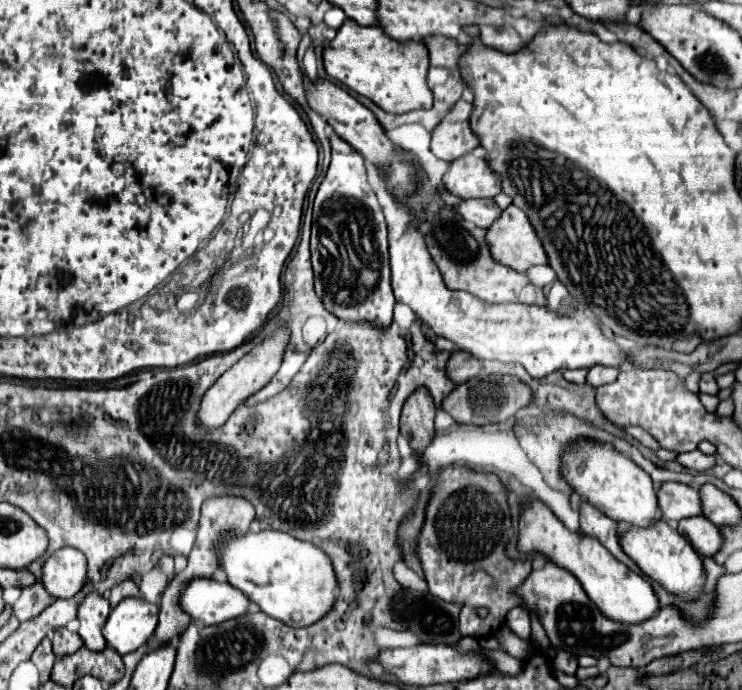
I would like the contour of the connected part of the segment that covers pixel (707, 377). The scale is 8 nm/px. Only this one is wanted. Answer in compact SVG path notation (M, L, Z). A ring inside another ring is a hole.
M702 374L702 380L700 380L700 392L712 394L712 396L718 394L718 384L716 384L714 374Z

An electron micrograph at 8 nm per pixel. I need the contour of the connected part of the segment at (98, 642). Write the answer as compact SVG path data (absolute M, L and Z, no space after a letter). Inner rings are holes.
M88 594L84 598L84 602L78 608L78 620L80 620L80 630L78 634L84 640L84 646L94 650L94 652L102 652L106 650L106 640L102 636L102 628L104 622L110 614L110 602L98 594Z

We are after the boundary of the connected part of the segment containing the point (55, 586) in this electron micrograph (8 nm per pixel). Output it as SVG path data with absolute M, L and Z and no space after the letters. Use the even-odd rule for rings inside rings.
M62 548L44 564L42 582L54 598L76 596L86 582L86 556L74 548Z

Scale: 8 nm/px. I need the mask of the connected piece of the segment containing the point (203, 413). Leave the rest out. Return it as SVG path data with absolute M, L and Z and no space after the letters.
M282 324L282 328L274 330L274 336L266 336L266 340L262 340L260 344L256 344L230 370L226 370L216 380L216 384L204 394L204 400L202 400L202 406L200 406L200 414L198 414L200 422L206 428L218 428L218 426L222 426L228 420L228 416L236 410L236 406L240 402L244 402L254 392L258 392L278 372L280 362L282 362L282 354L286 350L288 340L290 340L290 330L286 328L286 324Z

